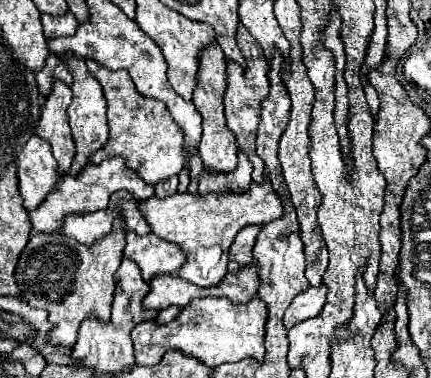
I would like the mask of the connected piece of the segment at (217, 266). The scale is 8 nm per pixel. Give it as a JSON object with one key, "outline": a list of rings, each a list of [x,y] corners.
{"outline":[[[266,179],[263,184],[251,184],[249,192],[225,192],[225,194],[173,194],[165,198],[149,198],[139,204],[145,220],[151,226],[151,232],[169,240],[177,242],[181,250],[187,254],[185,266],[179,270],[179,276],[187,282],[197,286],[209,288],[217,286],[223,276],[227,274],[227,252],[237,236],[237,232],[247,224],[265,224],[275,218],[281,218],[283,208],[281,200],[277,198],[271,182]]]}

